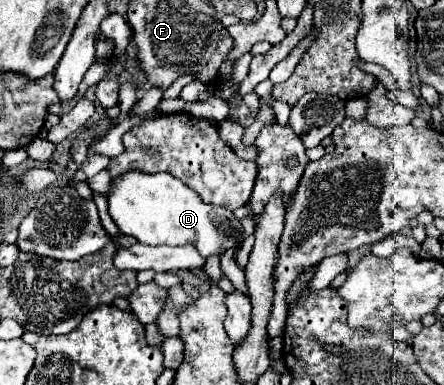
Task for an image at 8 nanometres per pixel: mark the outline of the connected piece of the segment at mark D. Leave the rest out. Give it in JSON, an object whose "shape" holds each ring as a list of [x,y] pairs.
{"shape":[[[127,170],[111,180],[107,194],[109,214],[121,234],[135,236],[141,244],[195,244],[201,256],[225,252],[233,244],[241,244],[241,224],[231,210],[205,204],[197,192],[187,188],[179,178],[167,172],[145,174],[143,170]]]}

